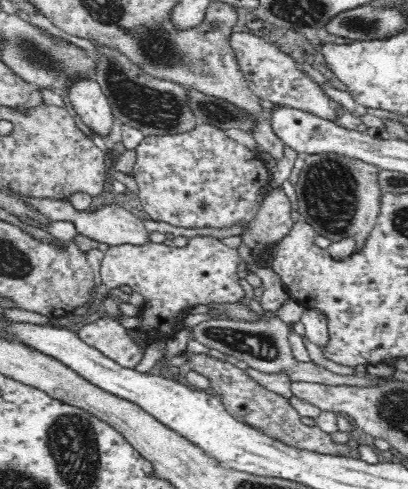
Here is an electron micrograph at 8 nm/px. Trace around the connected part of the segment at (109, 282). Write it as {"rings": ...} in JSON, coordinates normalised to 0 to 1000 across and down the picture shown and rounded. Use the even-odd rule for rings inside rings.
{"rings":[[[490,481],[463,487],[451,505],[375,495],[358,503],[270,503],[255,515],[243,556],[248,577],[265,591],[319,585],[326,597],[353,609],[353,632],[338,646],[350,663],[338,673],[350,671],[392,693],[426,691],[429,663],[446,661],[436,646],[478,622],[598,611],[600,601],[576,558],[586,536],[583,513],[554,501],[542,487]]]}

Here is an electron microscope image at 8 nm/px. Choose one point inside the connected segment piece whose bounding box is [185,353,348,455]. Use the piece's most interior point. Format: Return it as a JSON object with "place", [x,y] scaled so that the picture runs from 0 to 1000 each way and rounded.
{"place":[667,847]}

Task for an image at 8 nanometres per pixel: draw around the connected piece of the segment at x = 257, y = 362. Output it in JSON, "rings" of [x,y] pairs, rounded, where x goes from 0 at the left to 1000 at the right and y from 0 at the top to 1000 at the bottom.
{"rings":[[[667,650],[657,658],[578,658],[576,654],[549,654],[549,652],[515,652],[473,667],[473,685],[475,691],[495,701],[505,712],[527,712],[539,720],[554,724],[554,728],[569,728],[588,740],[600,740],[613,753],[632,757],[632,761],[647,761],[647,765],[696,765],[703,769],[711,781],[760,781],[765,785],[797,785],[809,789],[833,789],[833,787],[904,787],[907,783],[924,783],[936,775],[946,773],[924,773],[919,779],[907,779],[897,775],[892,765],[873,765],[868,769],[838,769],[811,759],[804,759],[797,751],[779,751],[762,742],[760,738],[743,740],[730,738],[721,724],[716,722],[716,708],[706,701],[706,675],[708,667],[679,654],[679,650]]]}

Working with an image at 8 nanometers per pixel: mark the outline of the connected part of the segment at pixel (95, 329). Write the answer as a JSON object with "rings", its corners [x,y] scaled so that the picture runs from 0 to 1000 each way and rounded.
{"rings":[[[262,646],[203,665],[184,683],[201,699],[243,716],[284,744],[328,755],[348,736],[353,716],[328,706],[309,675],[292,656]]]}

